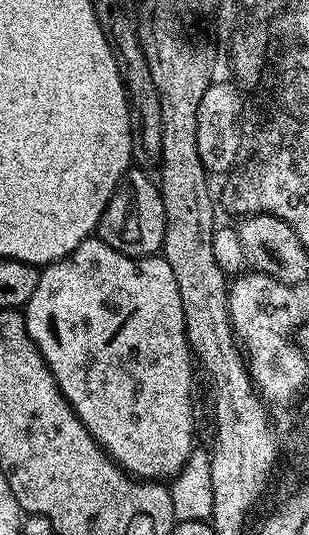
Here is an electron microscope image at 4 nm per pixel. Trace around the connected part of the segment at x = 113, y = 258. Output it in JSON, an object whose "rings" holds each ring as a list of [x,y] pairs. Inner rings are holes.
{"rings":[[[81,241],[68,256],[39,272],[36,291],[32,291],[32,299],[24,307],[24,316],[26,330],[45,358],[59,389],[99,444],[135,476],[173,478],[186,464],[194,447],[190,419],[192,356],[186,347],[178,353],[182,303],[166,258],[129,257],[103,241]]]}

